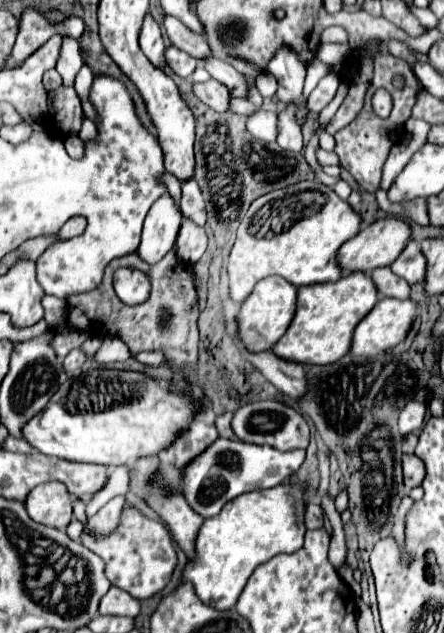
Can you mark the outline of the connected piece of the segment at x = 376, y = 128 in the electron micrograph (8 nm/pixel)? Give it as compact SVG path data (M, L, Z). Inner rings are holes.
M384 57L384 63L382 63L382 69L374 69L374 75L372 75L372 81L366 89L366 97L364 97L364 107L362 111L356 115L356 119L348 125L348 129L342 129L334 135L336 139L336 145L338 145L338 151L336 155L340 157L340 165L358 181L358 185L364 189L364 191L370 191L370 193L376 193L378 191L378 185L380 185L380 177L382 177L382 165L386 163L388 159L388 153L392 149L392 145L400 143L402 135L404 135L404 123L406 119L410 117L410 111L416 103L416 97L418 93L422 91L422 85L420 81L416 79L414 71L410 69L410 65L404 61L404 59L394 59L394 57ZM400 75L404 77L404 89L396 89L392 85L392 79ZM378 87L384 87L390 91L390 95L394 97L394 109L392 109L392 115L388 119L380 119L372 113L372 105L370 105L370 99L372 99L372 93L378 89Z

